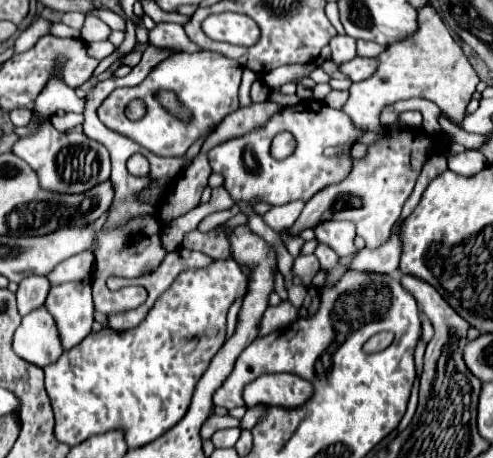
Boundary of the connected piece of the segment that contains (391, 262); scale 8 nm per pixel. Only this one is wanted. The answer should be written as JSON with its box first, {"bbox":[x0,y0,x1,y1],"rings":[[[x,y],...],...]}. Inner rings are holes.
{"bbox":[351,219,403,273],"rings":[[[399,219],[393,225],[393,231],[389,235],[389,239],[377,247],[377,249],[361,249],[357,253],[357,257],[351,263],[351,269],[357,271],[375,271],[375,273],[393,273],[399,267],[399,259],[401,259],[401,223],[403,219]]]}

